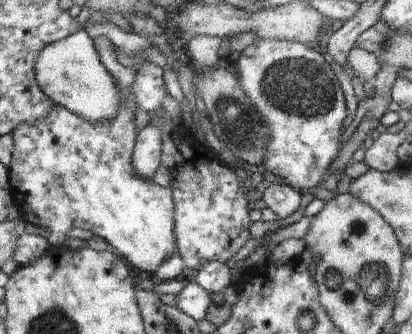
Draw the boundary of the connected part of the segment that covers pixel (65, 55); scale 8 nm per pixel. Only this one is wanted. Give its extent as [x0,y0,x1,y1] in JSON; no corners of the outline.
[34,30,122,124]

